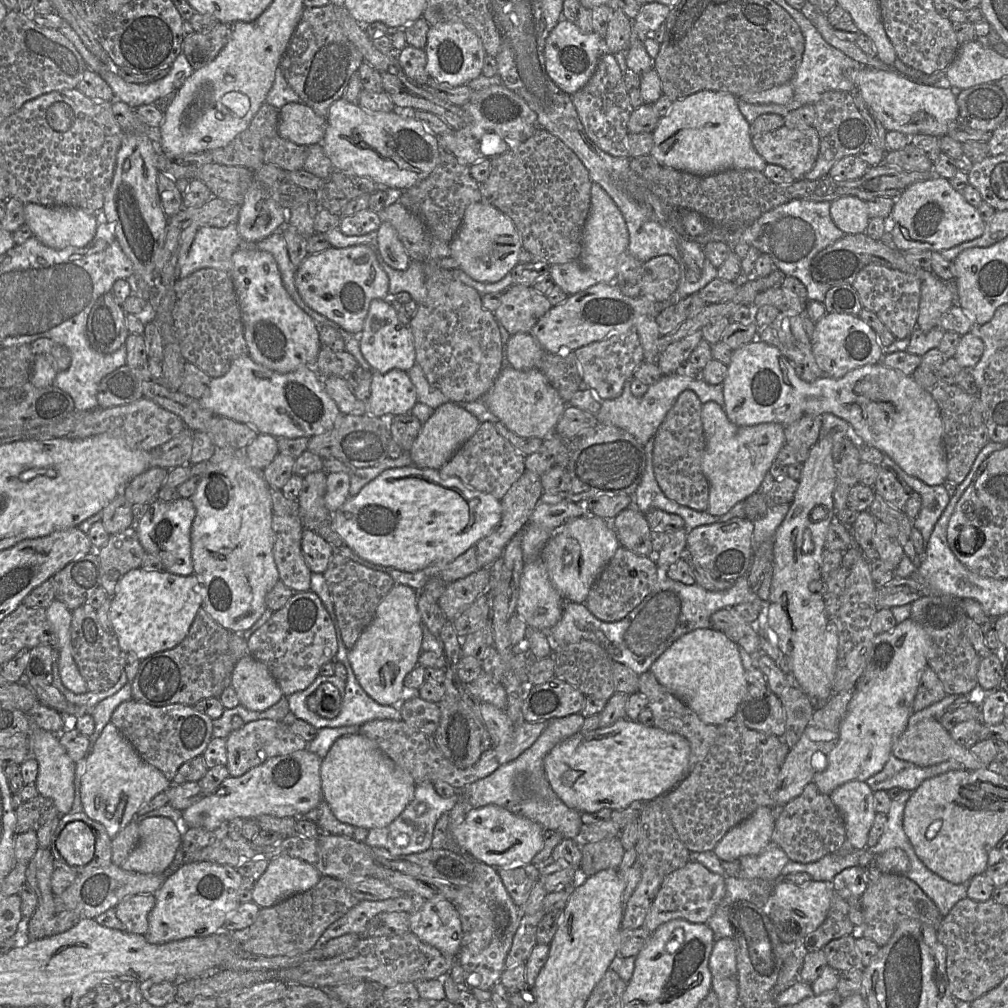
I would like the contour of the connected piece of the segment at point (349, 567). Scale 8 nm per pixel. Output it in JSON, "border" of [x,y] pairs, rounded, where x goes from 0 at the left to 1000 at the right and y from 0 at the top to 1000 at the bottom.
{"border":[[[333,547],[327,554],[320,571],[336,618],[339,635],[346,645],[368,618],[374,601],[392,577],[386,569],[360,562]]]}

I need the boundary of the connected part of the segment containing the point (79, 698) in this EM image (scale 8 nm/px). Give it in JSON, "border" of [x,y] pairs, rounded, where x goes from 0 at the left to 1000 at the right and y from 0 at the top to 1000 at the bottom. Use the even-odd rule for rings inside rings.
{"border":[[[55,639],[52,641],[52,680],[55,681],[66,693],[66,695],[79,703],[90,705],[98,696],[115,688],[125,678],[126,669],[124,666],[120,668],[117,677],[108,685],[101,687],[85,687],[75,688],[66,684],[60,673],[59,669],[59,645]]]}

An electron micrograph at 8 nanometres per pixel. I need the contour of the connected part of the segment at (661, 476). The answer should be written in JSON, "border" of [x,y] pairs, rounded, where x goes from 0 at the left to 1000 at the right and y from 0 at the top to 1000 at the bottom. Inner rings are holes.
{"border":[[[687,387],[672,394],[649,433],[648,467],[654,483],[662,494],[692,507],[701,507],[703,479],[696,468],[699,433],[695,415],[696,400]]]}

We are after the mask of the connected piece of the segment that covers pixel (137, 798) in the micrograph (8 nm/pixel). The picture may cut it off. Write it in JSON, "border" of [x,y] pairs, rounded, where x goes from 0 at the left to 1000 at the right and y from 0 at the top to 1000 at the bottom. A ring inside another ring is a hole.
{"border":[[[108,716],[85,751],[79,782],[82,805],[88,812],[100,816],[111,832],[135,813],[141,799],[170,780],[171,776],[158,763],[143,755],[116,721]]]}

